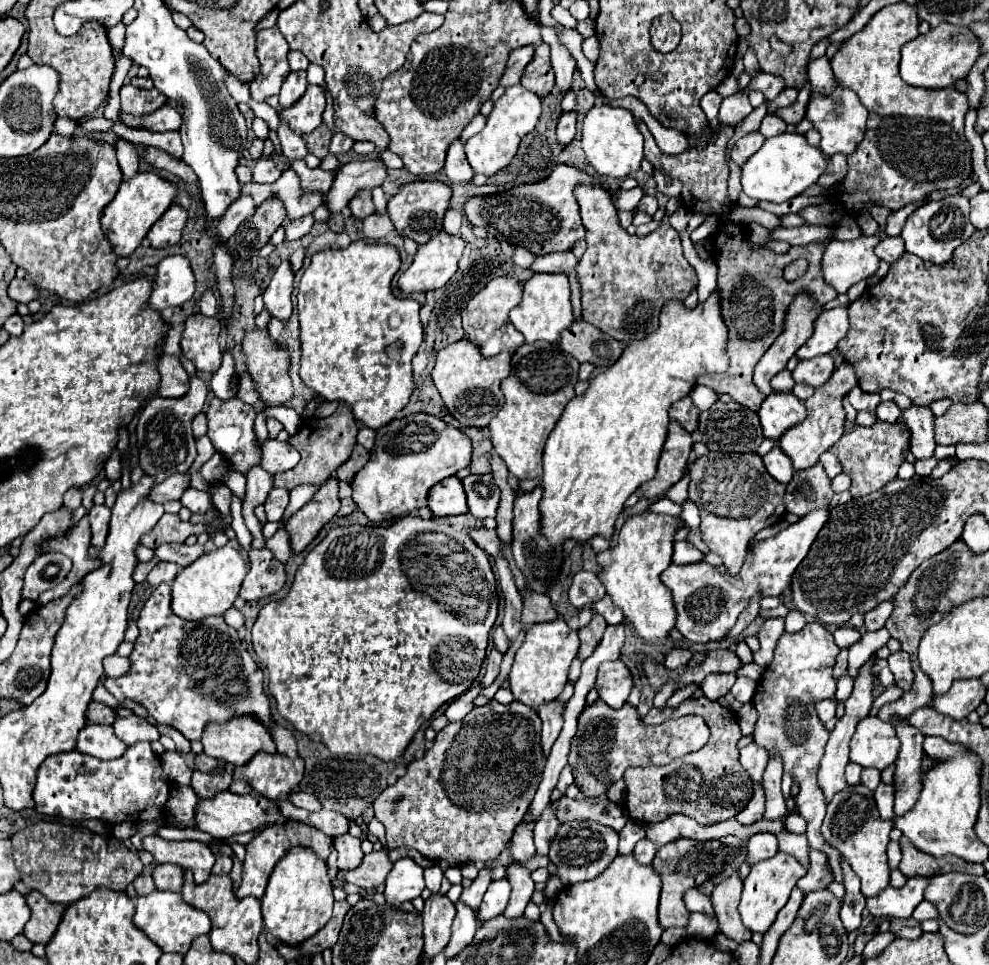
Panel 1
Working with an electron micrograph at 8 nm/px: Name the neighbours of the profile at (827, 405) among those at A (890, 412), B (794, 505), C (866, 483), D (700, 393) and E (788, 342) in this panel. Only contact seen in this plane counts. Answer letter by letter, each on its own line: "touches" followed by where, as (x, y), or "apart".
A: apart
B: touches (807, 468)
C: touches (838, 439)
D: apart
E: apart

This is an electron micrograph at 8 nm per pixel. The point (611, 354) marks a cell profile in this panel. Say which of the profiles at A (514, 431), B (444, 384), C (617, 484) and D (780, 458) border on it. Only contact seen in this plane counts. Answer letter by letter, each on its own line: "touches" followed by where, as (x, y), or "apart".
A: touches (569, 353)
B: apart
C: touches (617, 358)
D: apart

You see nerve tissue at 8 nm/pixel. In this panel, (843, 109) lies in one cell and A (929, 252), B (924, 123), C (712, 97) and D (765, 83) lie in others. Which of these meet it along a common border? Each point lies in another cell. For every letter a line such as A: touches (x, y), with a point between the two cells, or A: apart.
A: apart
B: touches (865, 109)
C: apart
D: apart

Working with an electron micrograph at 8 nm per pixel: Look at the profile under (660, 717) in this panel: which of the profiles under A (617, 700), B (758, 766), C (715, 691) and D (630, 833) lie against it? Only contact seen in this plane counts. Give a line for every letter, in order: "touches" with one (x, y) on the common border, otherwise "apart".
A: apart
B: touches (745, 770)
C: touches (710, 699)
D: touches (638, 821)

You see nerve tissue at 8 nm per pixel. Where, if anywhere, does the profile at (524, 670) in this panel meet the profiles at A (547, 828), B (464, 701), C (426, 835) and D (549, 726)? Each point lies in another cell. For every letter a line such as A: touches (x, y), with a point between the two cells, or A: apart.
A: apart
B: apart
C: touches (525, 704)
D: touches (546, 702)

